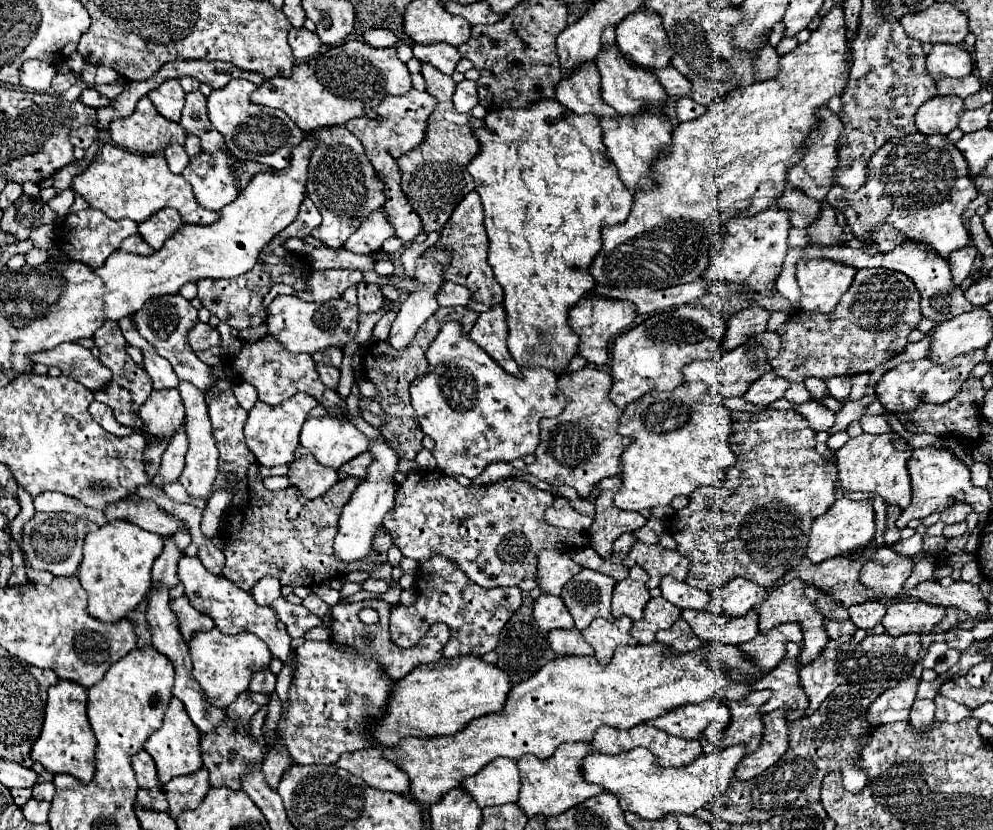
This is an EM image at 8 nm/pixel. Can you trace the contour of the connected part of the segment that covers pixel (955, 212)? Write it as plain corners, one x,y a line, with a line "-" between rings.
915,133
911,137
895,137
895,141
887,141
887,145
881,145
871,155
867,181
859,187
857,193
841,197
839,187
833,185
829,189
827,201
845,215
853,235
857,239
869,243
869,245
873,245
871,237
873,237
875,225
889,223
899,233
907,235
909,239
917,239
917,241
923,241
923,243
931,245
937,251
939,257
949,257
953,251
973,245
973,239
971,239
971,235
969,235
969,231
963,223
963,213
975,197
977,197
977,189
975,189
973,181
969,179
967,163
961,157
959,149
947,139
947,135
921,135
921,133

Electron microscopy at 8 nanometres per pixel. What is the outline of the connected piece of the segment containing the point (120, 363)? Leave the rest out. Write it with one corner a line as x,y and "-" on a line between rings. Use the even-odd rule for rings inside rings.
105,321
95,337
95,347
101,351
99,355
99,361
103,361
103,365
107,365
111,371
113,371
113,379
101,389
101,391
93,391
95,395
95,401
99,403
105,403
113,409
115,413
115,419
125,425
125,427
131,427
131,429
143,429
143,421
139,421
139,407
145,403
145,399
149,397
153,385
151,385
151,377
147,377
147,371
137,367
133,363
133,359
127,355
127,341
119,329
119,323
117,321

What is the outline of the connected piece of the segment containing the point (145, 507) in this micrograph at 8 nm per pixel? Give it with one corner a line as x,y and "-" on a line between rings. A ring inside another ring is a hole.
117,501
117,503
109,503
103,509
103,515
107,521
113,519
127,519
135,525
141,525
143,529
151,531
151,533
159,533
163,537
173,537
177,531
185,531
185,523
179,521
175,515
163,511
159,505
155,505
153,501

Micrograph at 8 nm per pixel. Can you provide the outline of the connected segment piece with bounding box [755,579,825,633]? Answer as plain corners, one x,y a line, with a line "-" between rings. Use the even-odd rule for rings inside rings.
791,579
789,583
775,587
763,603
755,605
755,611
759,613
759,633
767,633
787,621
803,623
803,631
821,627
825,619
805,597
803,589
803,581

